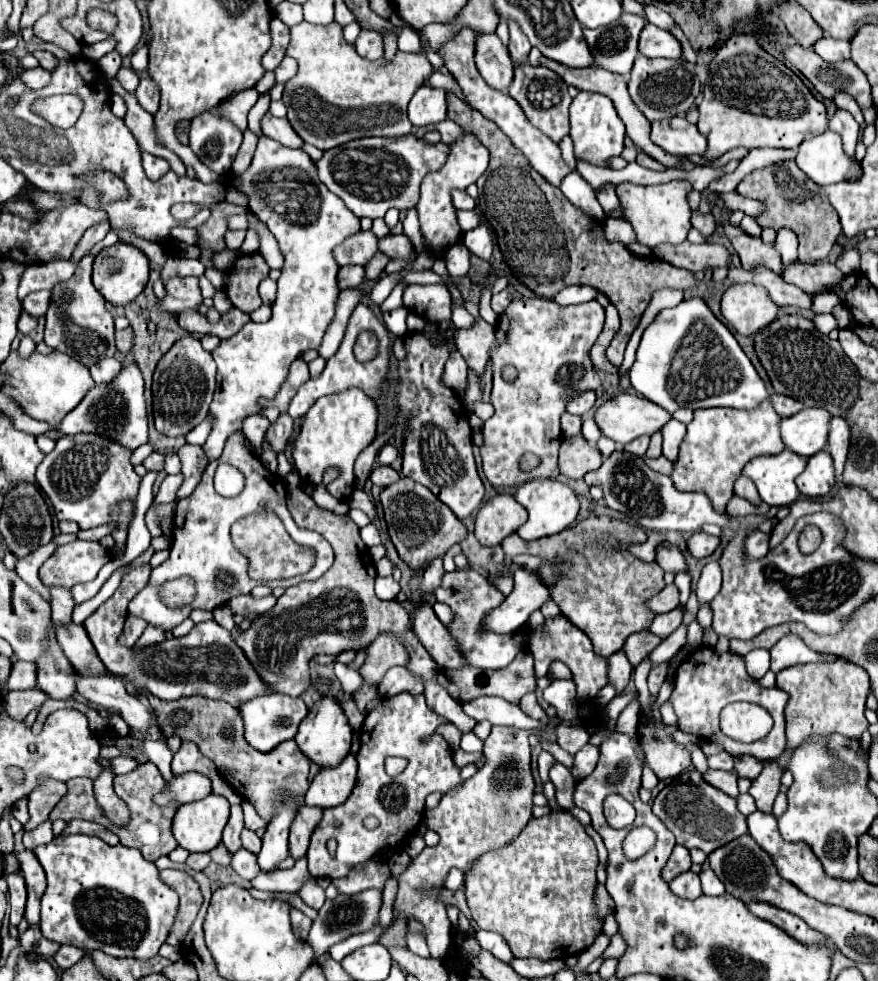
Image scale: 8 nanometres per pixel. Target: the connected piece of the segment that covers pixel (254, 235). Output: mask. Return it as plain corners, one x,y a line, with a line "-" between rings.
248,230
246,232
246,240
242,244
242,250
244,252
258,252
258,248
260,248
260,236
258,236
258,232
256,230

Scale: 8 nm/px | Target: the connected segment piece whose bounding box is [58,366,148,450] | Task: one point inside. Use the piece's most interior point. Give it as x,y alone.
118,410

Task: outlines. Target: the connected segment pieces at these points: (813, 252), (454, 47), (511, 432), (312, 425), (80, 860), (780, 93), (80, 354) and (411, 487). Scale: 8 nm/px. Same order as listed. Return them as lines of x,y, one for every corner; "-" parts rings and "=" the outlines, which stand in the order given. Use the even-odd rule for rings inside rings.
794,160
778,162
772,166
760,168
756,172
750,172
748,176
742,178
742,182
738,184
736,190
738,190
738,194
742,194
746,198
766,202
768,210
756,218
762,228
766,228
766,226
770,226
774,230
790,228
796,232
798,242
800,242
798,258
802,262
816,262
816,260
826,258
828,252
832,250
838,234
842,232
838,214
828,204
822,188
816,186
810,178
806,178
806,174
796,166
=
466,28
466,30
462,30
454,40
450,40
448,44
444,44
442,50
440,50
440,54
442,54
444,60
446,60
446,68
450,70
450,74
452,74
452,76
456,78
456,82
460,84
466,102
468,102
472,108
476,108
478,112
482,112
488,120
494,120
494,122
500,126
500,130
510,138
510,142
526,156
526,160
530,162
530,166
532,166
540,176
544,176
552,186
558,188
560,182
562,182
562,178
564,178
566,174
570,174
570,168
564,164
564,160
562,160
562,156
560,156
558,144
550,142
550,138
548,138
544,132
540,132
538,128
534,128
534,126
526,120
522,108
518,108
518,102
516,102
514,98
510,98
508,94
502,94
502,92
490,88
490,86
482,80
482,76
480,76
480,72
478,72
478,68
476,68
476,62
474,62
474,48
476,48
476,32
=
532,296
514,300
500,314
500,320
496,324
498,348
492,352
492,406
495,412
490,420
484,422
482,428
484,446
480,448
484,474
494,488
512,488
534,478
556,478
560,474
558,470
558,448
562,440
560,416
566,412
566,404
574,396
586,390
596,392
602,386
598,370
590,360
590,348
594,346
598,334
602,332
602,324
604,324
604,308
596,300
584,304
560,306
554,300
-
506,364
512,364
518,370
518,376
512,382
506,382
502,378
502,370
-
526,452
532,452
540,458
540,464
530,472
524,472
520,468
520,460
=
348,388
334,396
318,398
314,402
314,406
308,410
308,414
304,416
300,436
296,438
296,470
300,472
302,480
308,484
320,484
322,476
328,468
340,468
340,476
336,480
332,480
326,488
334,498
348,500
354,490
354,462
360,456
360,452
372,444
372,440
376,436
376,418
378,418
378,410
376,410
374,400
370,396
366,396
366,392
360,388
=
70,834
36,846
34,854
48,878
48,888
42,896
40,920
40,932
46,940
78,946
84,950
102,950
116,958
146,960
158,954
158,948
166,940
168,930
174,922
178,910
178,894
160,882
158,868
152,862
144,860
136,848
126,848
122,844
108,846
94,836
=
750,34
732,36
720,46
714,60
710,62
710,74
704,84
702,96
704,98
698,106
698,112
700,112
698,130
706,134
708,138
706,158
718,158
736,146
744,146
748,150
752,148
798,148
806,136
822,134
828,128
824,104
812,96
806,84
788,66
784,66
774,56
770,56
764,48
760,48
758,40
754,40
754,36
=
84,256
74,272
74,276
66,282
58,282
52,288
50,306
46,312
46,334
44,342
46,346
60,350
68,356
74,356
84,366
98,364
100,360
116,354
116,342
114,342
114,316
110,314
110,308
106,300
102,300
102,294
92,284
92,256
=
400,478
392,486
386,486
380,494
380,502
390,538
400,558
414,568
420,568
436,556
446,554
450,546
466,538
466,526
454,516
454,512
450,512
450,508
446,508
446,504
442,504
426,486
420,486
414,480

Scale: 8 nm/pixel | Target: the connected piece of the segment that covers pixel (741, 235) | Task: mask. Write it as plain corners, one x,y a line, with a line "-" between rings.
730,220
722,222
724,234
728,236
728,240
732,242
734,250
738,252
742,266
750,268
754,264
766,264
770,270
774,272
782,272
782,262
780,262
780,254
774,248
774,242
764,242
762,238
754,238
748,236
740,226
730,224

